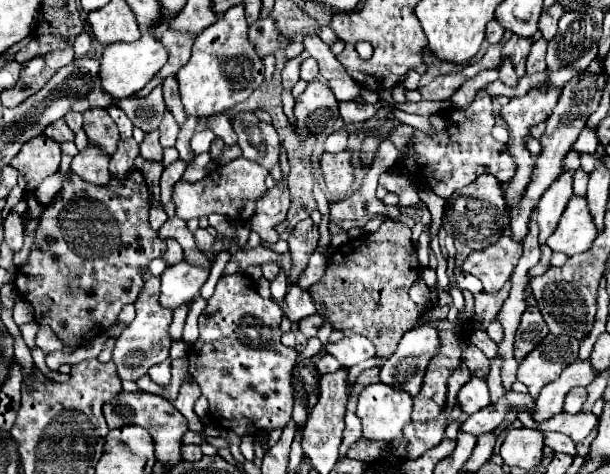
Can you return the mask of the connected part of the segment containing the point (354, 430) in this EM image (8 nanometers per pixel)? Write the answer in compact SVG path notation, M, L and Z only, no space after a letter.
M346 411L346 429L344 429L344 443L340 447L340 457L346 455L348 447L358 441L362 437L362 427L360 427L360 421L358 421L358 415L352 413L352 411Z

